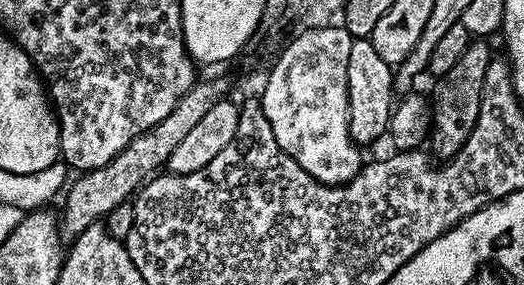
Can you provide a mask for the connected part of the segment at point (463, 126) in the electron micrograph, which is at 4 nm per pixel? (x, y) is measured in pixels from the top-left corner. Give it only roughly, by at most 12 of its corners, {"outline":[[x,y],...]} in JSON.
{"outline":[[470,40],[431,104],[432,156],[448,159],[479,119],[490,42]]}

